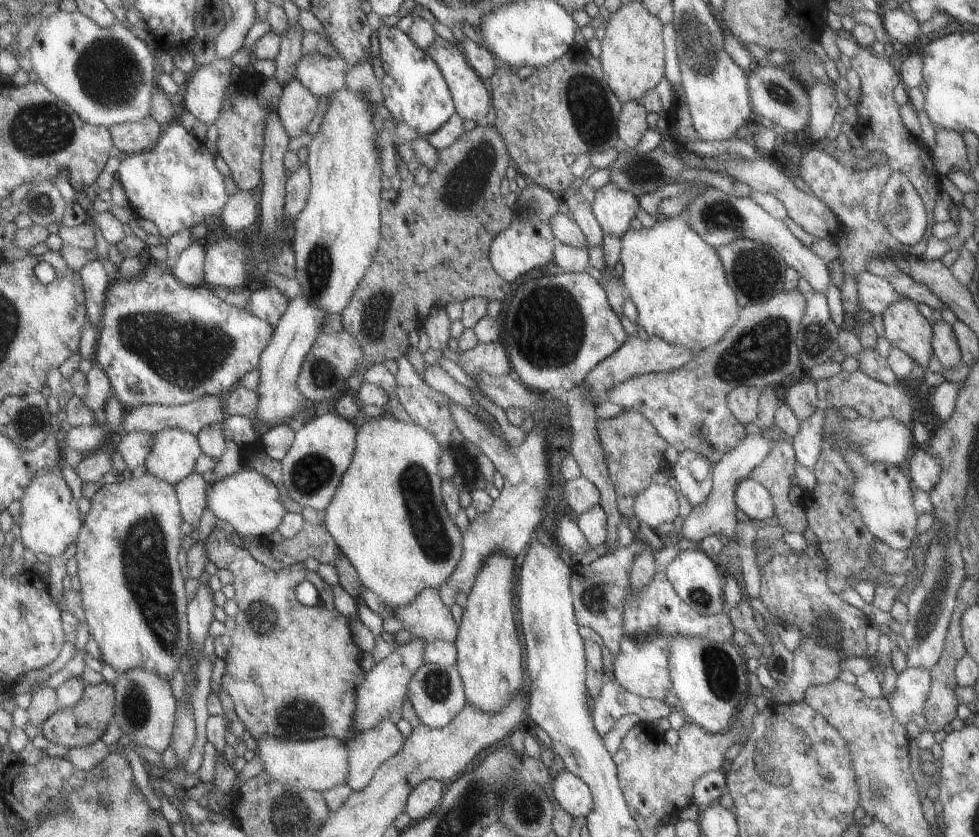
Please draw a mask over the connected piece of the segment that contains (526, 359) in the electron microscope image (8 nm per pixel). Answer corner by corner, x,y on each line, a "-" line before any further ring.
565,271
554,276
542,276
518,286
516,294
509,297
501,313
499,341
505,347
514,377
527,388
540,393
563,388
566,391
584,384
588,372
616,351
629,336
621,326
619,316
607,303
601,282
585,271

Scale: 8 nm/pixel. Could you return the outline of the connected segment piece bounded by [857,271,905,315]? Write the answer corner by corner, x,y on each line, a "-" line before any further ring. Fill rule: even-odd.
870,272
860,274
857,280
859,304
864,311
872,312
873,315
882,315
888,306
905,298
893,290
890,281

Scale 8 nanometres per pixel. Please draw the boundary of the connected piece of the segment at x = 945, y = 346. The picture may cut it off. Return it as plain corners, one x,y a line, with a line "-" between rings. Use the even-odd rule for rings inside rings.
949,323
933,324
933,354
944,371
956,369
961,363
961,351

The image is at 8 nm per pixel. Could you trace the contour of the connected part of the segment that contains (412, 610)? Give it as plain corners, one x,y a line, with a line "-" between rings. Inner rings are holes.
427,589
412,604
396,611
413,638
424,641
457,643
460,624
443,600
440,589

